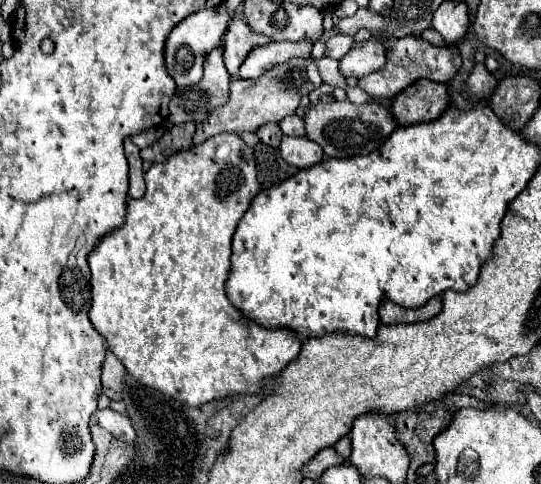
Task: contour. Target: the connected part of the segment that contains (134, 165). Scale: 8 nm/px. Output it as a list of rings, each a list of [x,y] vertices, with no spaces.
[[[126,138],[126,140],[124,140],[124,150],[126,150],[128,166],[130,166],[130,172],[128,172],[128,196],[130,196],[130,198],[142,198],[146,186],[144,186],[144,166],[142,166],[142,158],[138,156],[140,148],[138,148],[130,138]]]

